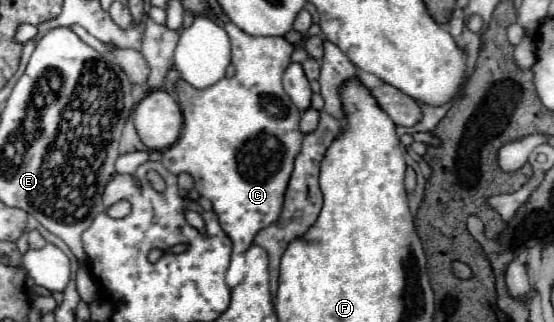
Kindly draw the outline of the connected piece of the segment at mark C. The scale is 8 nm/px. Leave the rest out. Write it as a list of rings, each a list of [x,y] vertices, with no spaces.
[[[226,23],[224,29],[232,43],[232,65],[236,67],[236,73],[234,77],[224,77],[206,89],[194,89],[182,79],[174,83],[174,93],[178,95],[184,115],[184,129],[178,137],[178,143],[162,151],[160,163],[174,175],[192,175],[196,191],[212,201],[220,219],[220,227],[232,239],[234,255],[238,255],[252,245],[254,235],[260,229],[268,227],[280,217],[286,185],[294,169],[294,159],[300,153],[304,133],[298,129],[300,111],[282,87],[282,73],[292,63],[290,57],[294,45],[284,37],[252,37],[234,23]]]

